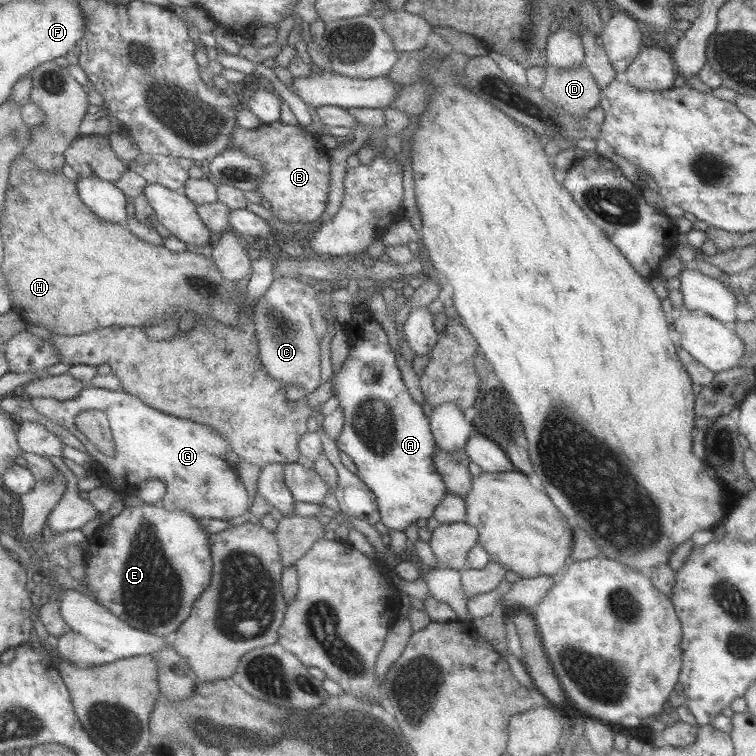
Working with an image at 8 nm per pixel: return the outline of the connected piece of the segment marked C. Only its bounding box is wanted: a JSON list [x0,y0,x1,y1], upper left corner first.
[252,277,328,390]

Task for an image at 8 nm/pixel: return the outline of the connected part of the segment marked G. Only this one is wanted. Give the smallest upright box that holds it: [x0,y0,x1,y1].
[33,386,253,521]

